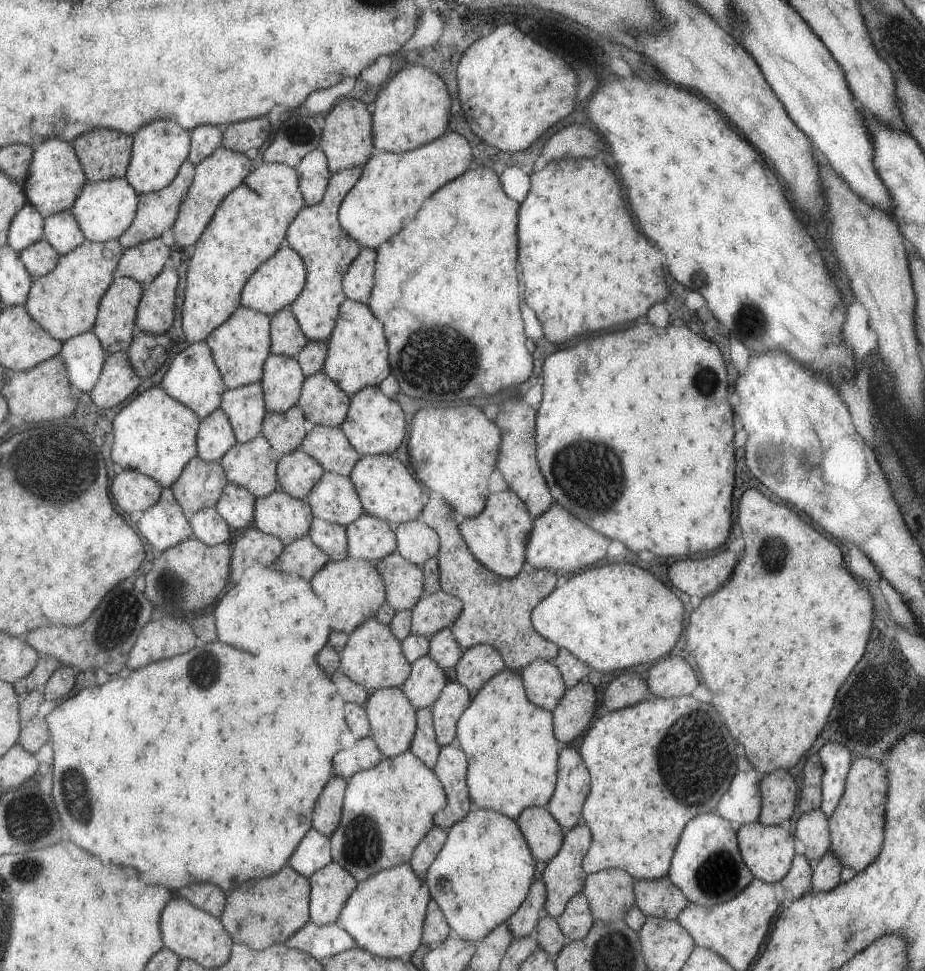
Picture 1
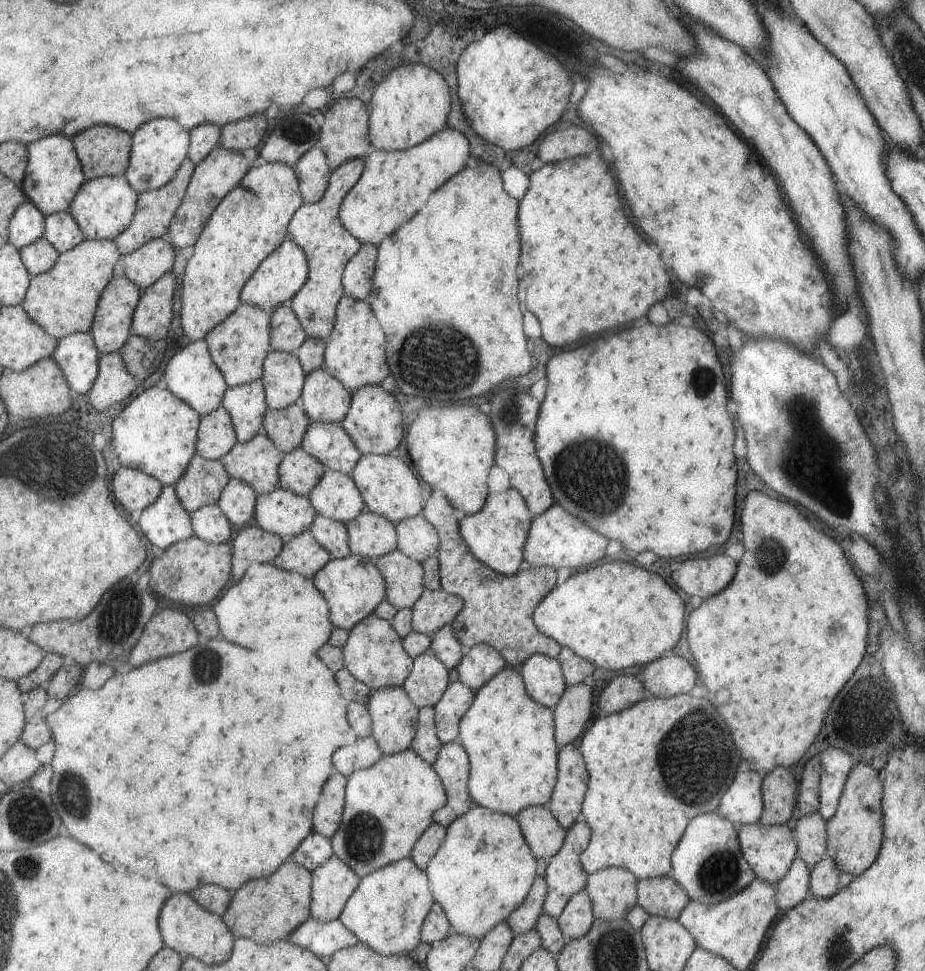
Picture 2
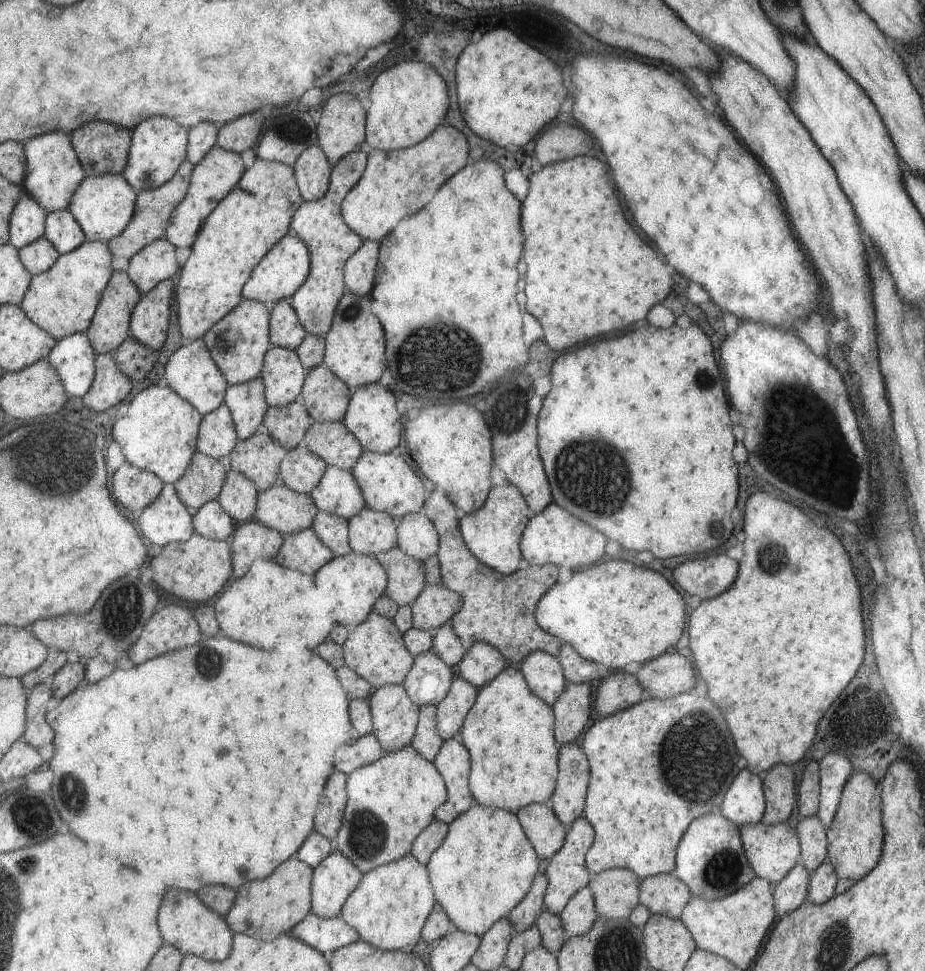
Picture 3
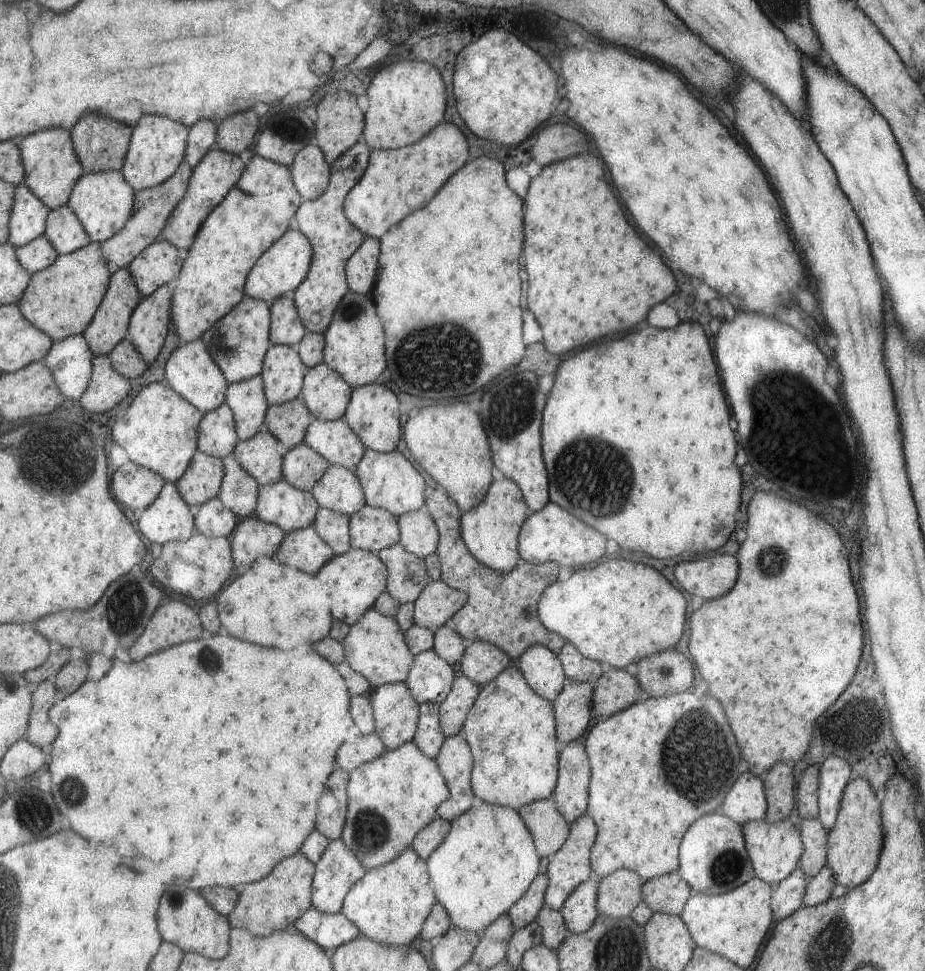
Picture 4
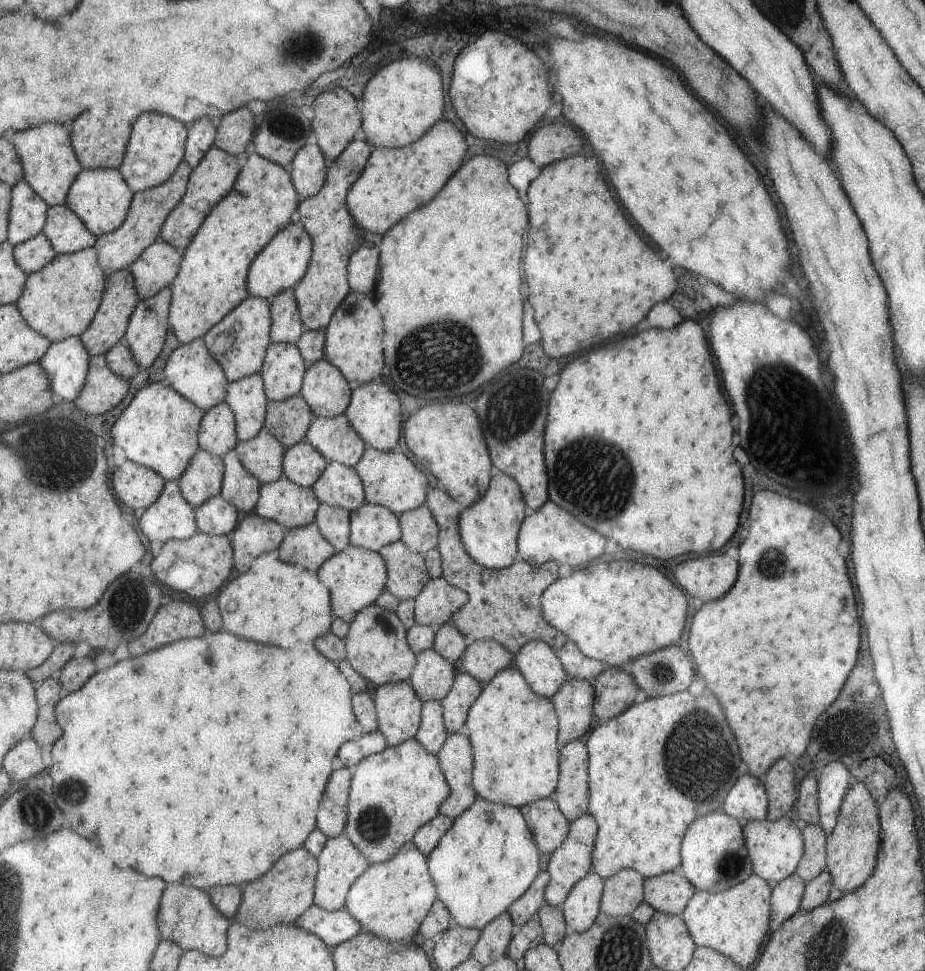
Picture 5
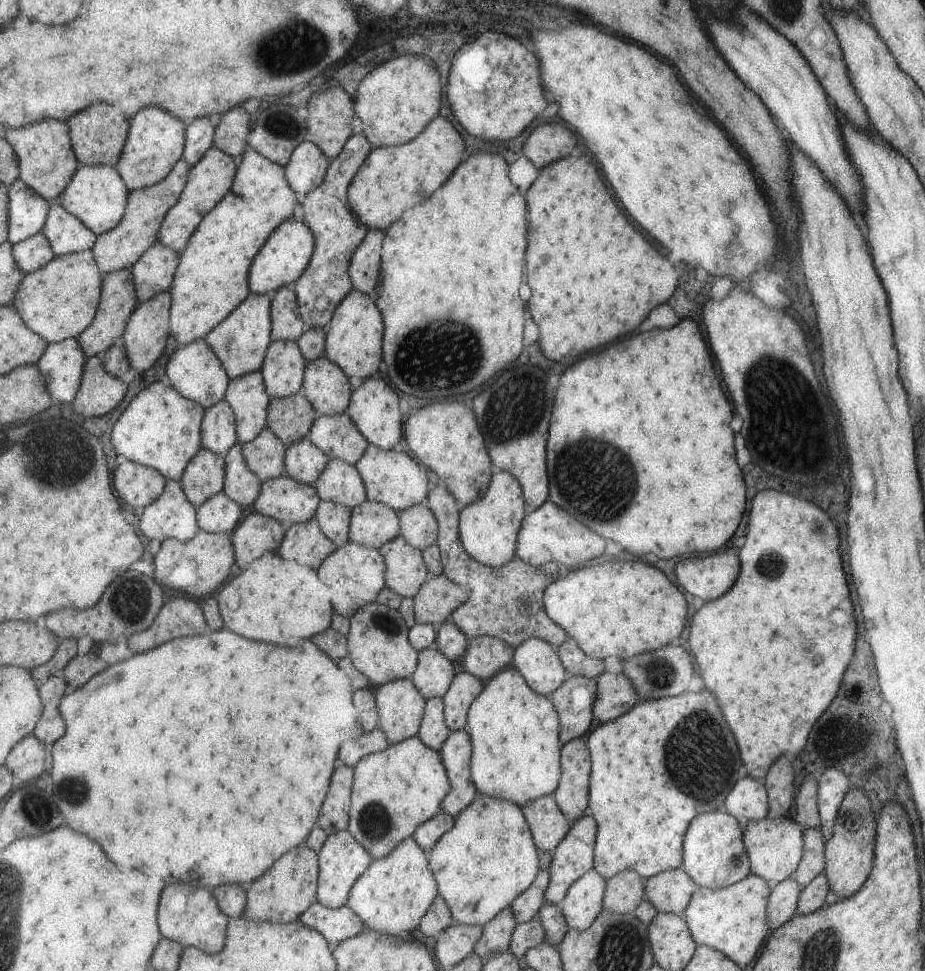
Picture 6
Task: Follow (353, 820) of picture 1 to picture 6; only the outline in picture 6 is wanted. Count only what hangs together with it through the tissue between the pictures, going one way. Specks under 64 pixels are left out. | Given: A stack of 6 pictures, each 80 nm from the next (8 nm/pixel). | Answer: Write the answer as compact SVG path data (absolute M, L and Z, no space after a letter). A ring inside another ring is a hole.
M417 736L405 738L355 764L347 830L371 854L372 860L383 858L440 810L449 788L439 754L427 748Z

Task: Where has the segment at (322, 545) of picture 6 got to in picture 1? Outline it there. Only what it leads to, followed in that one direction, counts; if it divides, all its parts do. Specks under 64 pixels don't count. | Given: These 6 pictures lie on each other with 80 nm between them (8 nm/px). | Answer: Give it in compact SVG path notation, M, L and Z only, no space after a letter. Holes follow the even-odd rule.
M307 534L286 542L281 554L270 567L285 574L296 574L309 582L311 577L329 562L329 557L313 544Z

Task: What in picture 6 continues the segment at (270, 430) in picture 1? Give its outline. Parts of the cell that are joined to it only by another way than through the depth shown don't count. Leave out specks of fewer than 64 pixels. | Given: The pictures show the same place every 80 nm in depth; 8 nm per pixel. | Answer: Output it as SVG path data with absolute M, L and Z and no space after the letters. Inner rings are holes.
M302 392L286 398L273 398L267 404L266 428L284 447L306 439L317 417L313 406Z

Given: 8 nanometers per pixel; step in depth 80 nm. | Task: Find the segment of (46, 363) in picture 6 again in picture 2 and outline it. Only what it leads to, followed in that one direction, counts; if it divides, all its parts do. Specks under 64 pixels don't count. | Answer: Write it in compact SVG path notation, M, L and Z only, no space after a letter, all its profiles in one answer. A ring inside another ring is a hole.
M89 331L60 338L52 354L74 396L89 392L97 376L100 356Z

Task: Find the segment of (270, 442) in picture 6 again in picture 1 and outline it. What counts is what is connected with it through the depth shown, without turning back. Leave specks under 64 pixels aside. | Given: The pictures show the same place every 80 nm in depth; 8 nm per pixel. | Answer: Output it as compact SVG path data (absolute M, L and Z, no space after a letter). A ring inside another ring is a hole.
M260 434L253 440L244 443L233 443L233 446L217 461L226 473L226 482L248 490L256 499L279 491L276 477L276 464L281 454L275 452L271 445Z

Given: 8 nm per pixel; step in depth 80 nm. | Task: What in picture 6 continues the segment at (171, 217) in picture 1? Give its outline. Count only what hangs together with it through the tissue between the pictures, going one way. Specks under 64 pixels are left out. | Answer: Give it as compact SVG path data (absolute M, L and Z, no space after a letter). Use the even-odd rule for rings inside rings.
M182 159L177 160L171 172L160 182L128 192L121 221L112 230L97 235L90 249L101 274L130 268L149 246L156 243L157 230L167 210L179 199L187 182L189 170L190 167Z

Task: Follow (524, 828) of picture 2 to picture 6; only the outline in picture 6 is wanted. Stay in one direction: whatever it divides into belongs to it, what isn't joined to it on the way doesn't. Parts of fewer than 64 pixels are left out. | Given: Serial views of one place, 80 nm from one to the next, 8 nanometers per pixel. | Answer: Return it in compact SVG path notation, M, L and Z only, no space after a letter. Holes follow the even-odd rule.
M552 795L525 802L520 810L527 822L535 847L541 854L553 851L571 826L555 804Z

